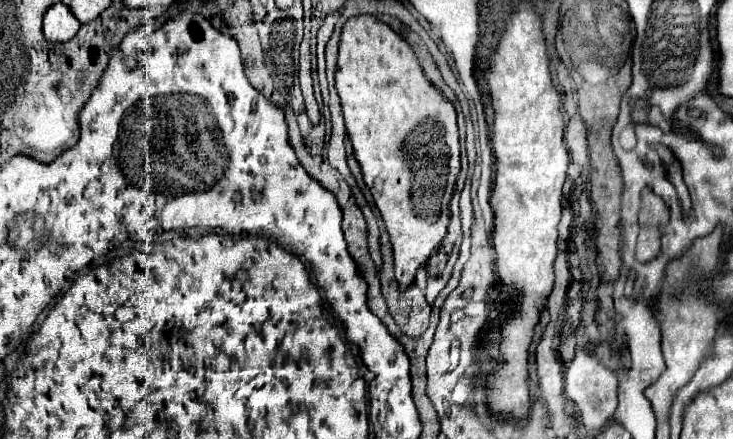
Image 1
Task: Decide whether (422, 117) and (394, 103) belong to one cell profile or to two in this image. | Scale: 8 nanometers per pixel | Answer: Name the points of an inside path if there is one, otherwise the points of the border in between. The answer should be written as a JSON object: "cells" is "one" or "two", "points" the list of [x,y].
{"cells":"one","points":[[409,109]]}

